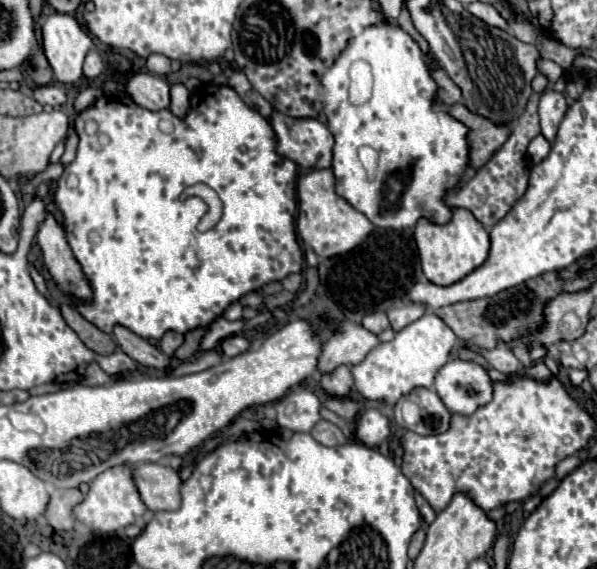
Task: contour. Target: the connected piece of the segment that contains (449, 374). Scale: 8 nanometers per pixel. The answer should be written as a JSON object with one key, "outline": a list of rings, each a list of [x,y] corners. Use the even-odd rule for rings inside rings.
{"outline":[[[449,360],[445,366],[435,376],[435,392],[443,400],[443,404],[457,414],[473,414],[479,406],[485,406],[493,398],[493,382],[487,374],[485,368],[481,368],[475,362],[465,362],[465,360]]]}

